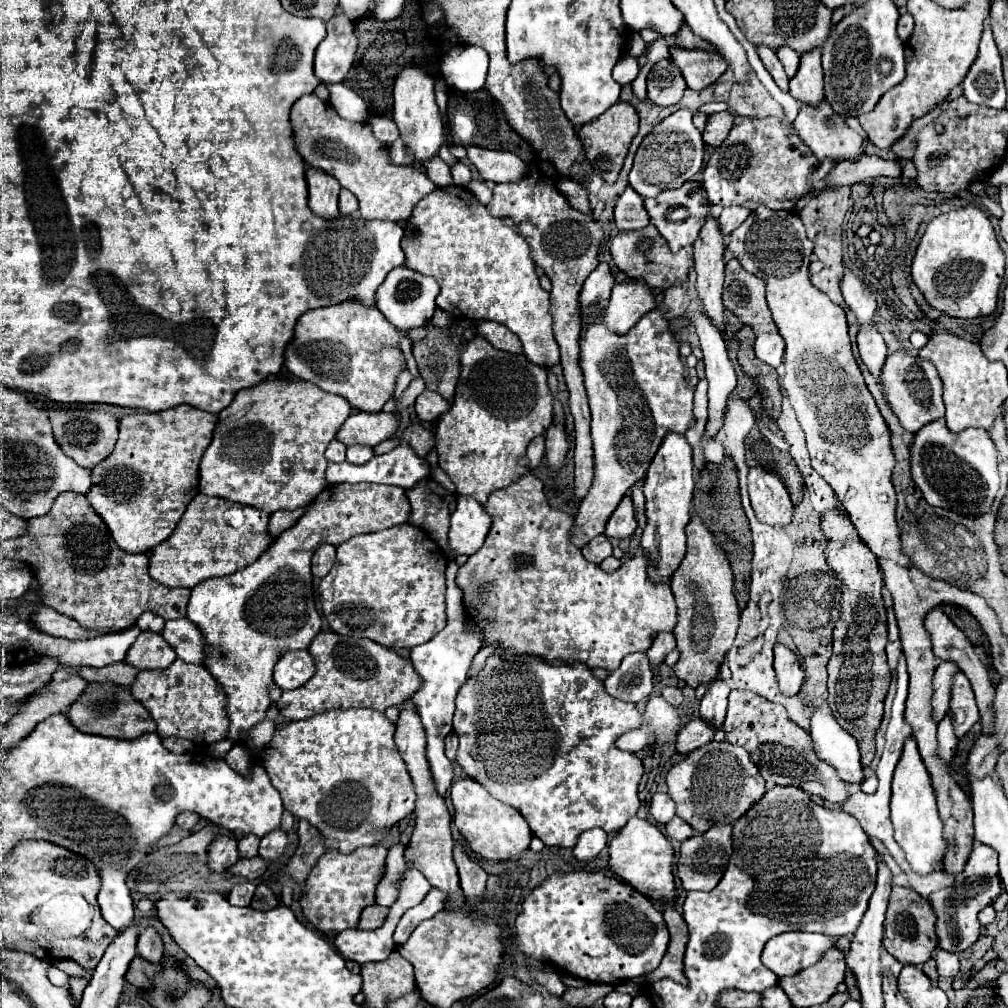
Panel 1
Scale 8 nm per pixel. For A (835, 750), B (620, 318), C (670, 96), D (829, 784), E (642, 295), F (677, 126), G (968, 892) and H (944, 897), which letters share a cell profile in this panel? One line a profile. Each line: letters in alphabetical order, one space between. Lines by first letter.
A
B E
C
D
F
G H

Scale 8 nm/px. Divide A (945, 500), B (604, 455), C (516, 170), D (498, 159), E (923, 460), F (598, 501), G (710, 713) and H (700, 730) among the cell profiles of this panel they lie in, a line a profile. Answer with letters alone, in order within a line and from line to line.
A E
B F
C D
G
H

